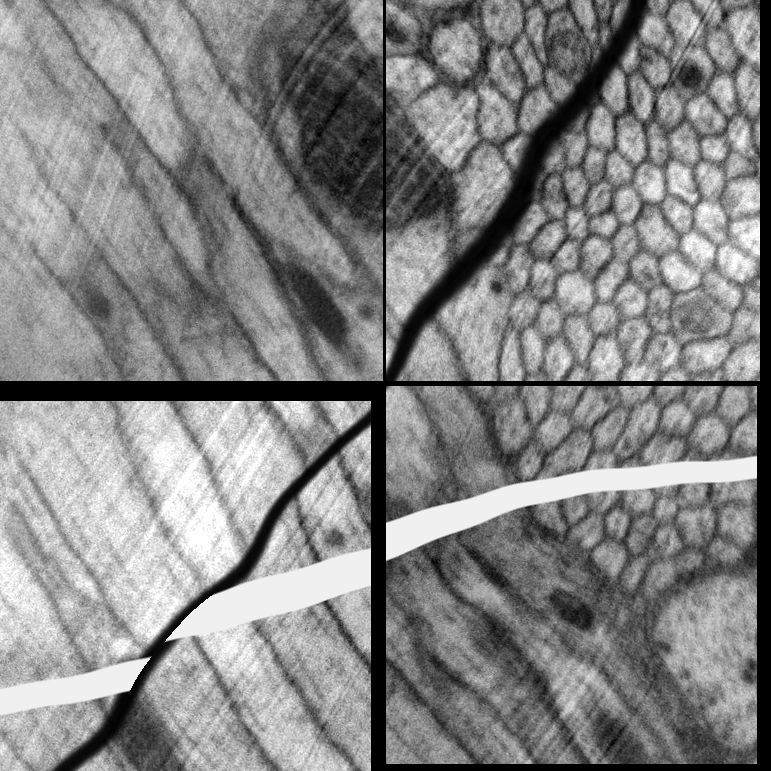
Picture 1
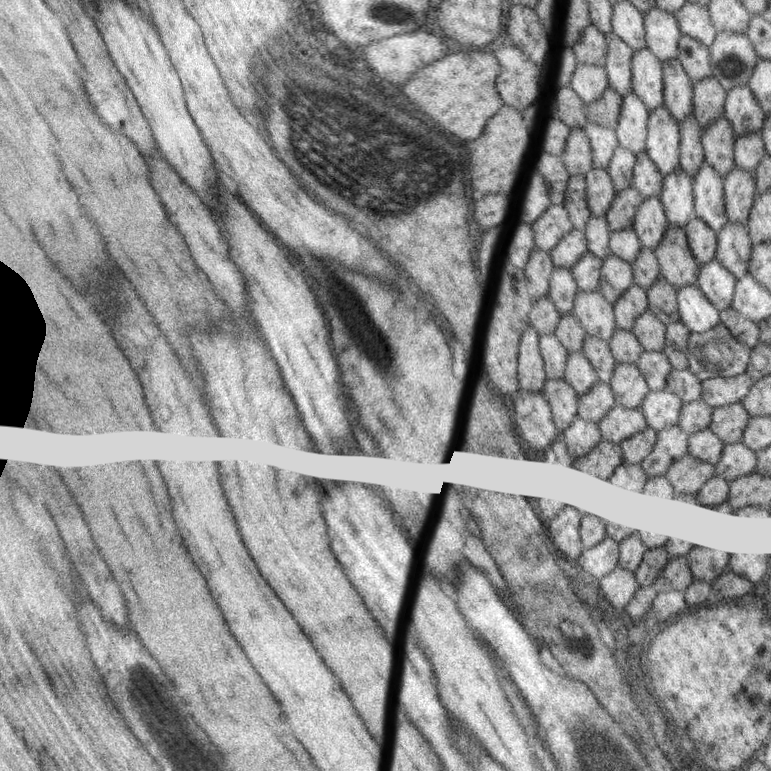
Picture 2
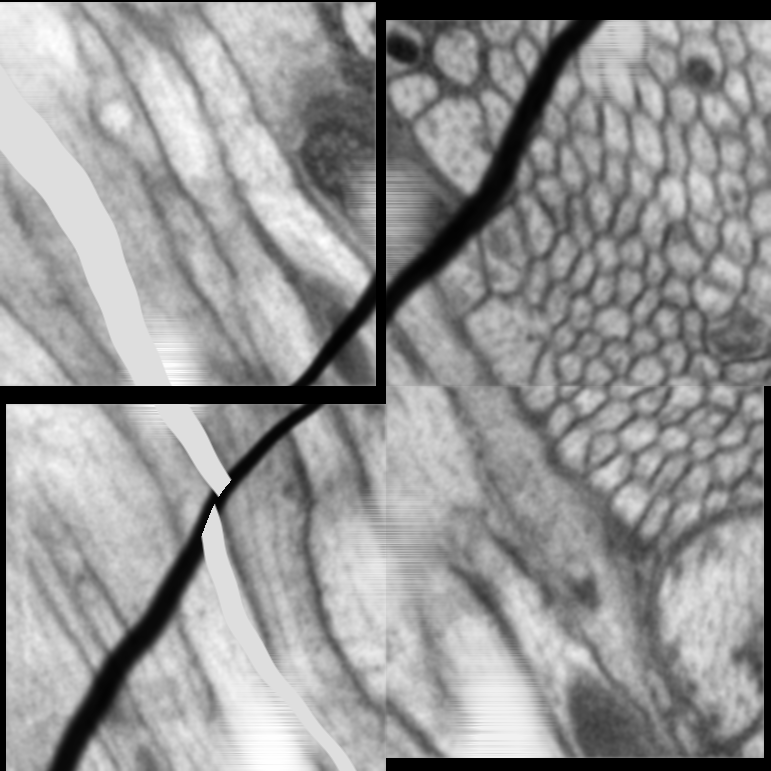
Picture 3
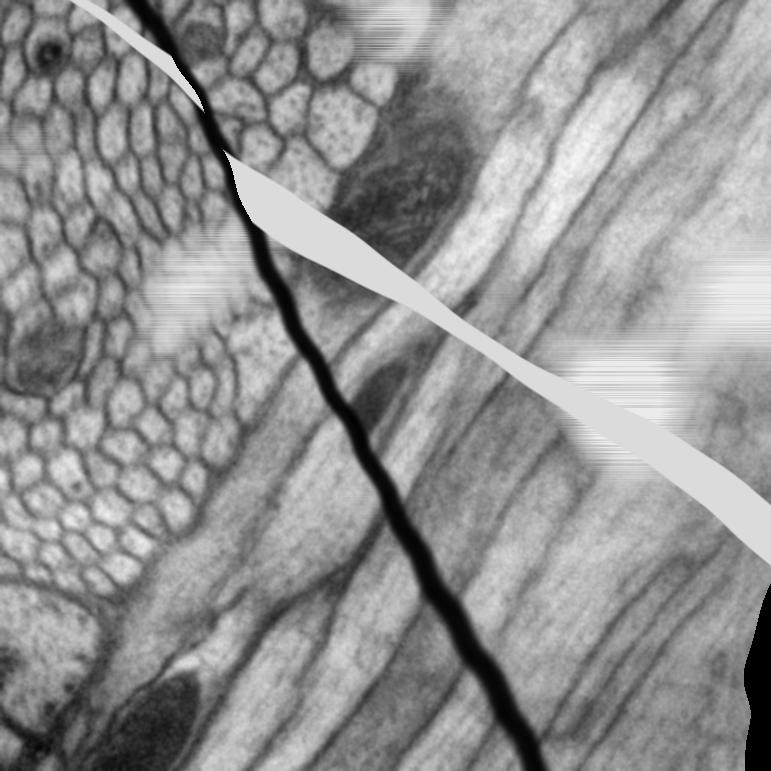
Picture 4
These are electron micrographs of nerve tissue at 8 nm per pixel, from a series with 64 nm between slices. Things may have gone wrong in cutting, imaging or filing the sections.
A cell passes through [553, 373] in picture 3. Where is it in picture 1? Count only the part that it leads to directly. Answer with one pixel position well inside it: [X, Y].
[512, 373]

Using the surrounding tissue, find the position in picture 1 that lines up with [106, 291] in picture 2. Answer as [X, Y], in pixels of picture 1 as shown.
[111, 309]

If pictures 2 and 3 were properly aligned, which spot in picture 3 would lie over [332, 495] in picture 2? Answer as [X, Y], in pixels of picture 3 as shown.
[319, 484]

